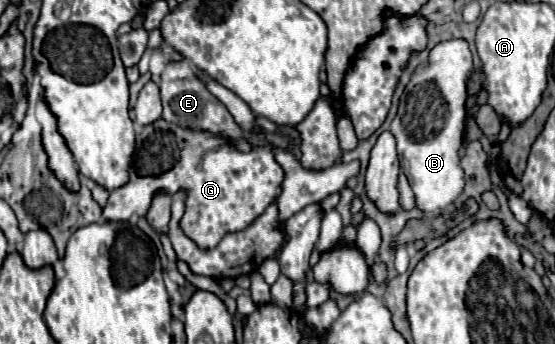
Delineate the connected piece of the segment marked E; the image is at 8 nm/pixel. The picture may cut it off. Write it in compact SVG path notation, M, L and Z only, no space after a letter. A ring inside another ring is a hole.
M191 61L167 63L165 71L161 73L161 99L163 99L163 119L173 121L177 125L185 125L187 129L209 129L213 133L221 133L231 137L237 143L237 149L251 149L249 141L245 139L241 127L233 121L227 107L213 97L205 83L195 77L195 65Z

